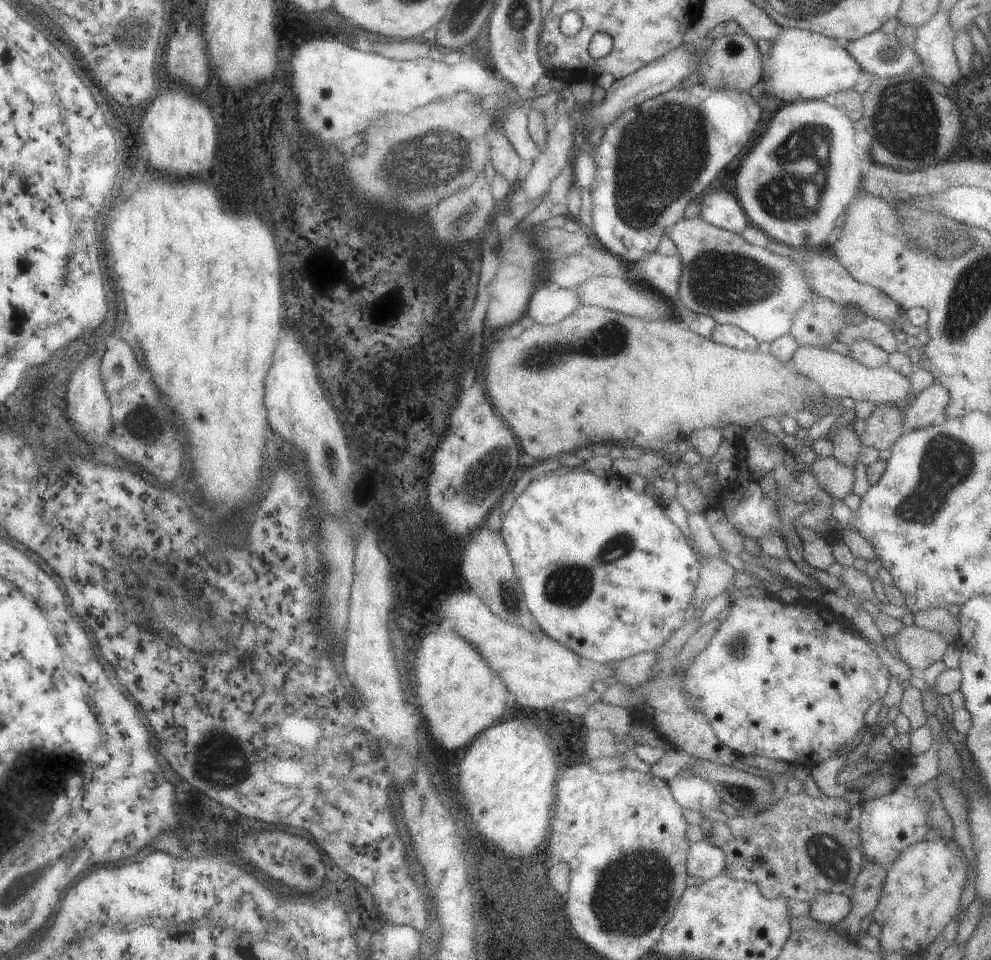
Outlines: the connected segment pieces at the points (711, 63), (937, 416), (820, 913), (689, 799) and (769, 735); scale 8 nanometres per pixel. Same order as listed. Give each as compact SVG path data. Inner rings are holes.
M744 31L718 37L713 40L707 51L703 52L699 60L698 72L702 74L701 84L708 87L715 95L729 90L748 91L763 76L761 58L762 54L756 41Z
M932 383L901 411L902 426L906 431L929 427L945 419L949 390L944 385Z
M830 891L818 893L808 904L810 918L831 926L846 918L852 908L847 895Z
M691 774L690 776L675 776L668 783L676 804L683 809L698 812L703 808L720 810L719 802L722 800L710 781Z
M745 592L731 601L728 616L685 670L685 695L711 724L718 740L737 757L758 755L812 768L831 756L842 755L840 749L866 726L866 710L886 694L892 676L870 644L842 621L824 624L812 608L812 603L783 603Z

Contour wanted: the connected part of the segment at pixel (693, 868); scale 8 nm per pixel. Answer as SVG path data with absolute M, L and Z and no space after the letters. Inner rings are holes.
M708 841L691 844L686 866L687 875L695 876L698 881L714 878L724 870L724 851L720 846Z

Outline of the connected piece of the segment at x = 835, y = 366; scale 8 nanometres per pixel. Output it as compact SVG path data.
M799 346L791 358L792 368L801 372L823 389L828 399L850 397L855 401L870 401L881 407L896 404L901 400L910 400L910 379L891 369L887 364L869 369L857 360L844 355L834 348Z

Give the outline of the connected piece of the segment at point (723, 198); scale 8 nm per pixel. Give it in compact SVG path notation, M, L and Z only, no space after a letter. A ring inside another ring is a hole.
M712 188L710 192L705 192L700 197L702 199L700 200L699 217L707 223L732 231L733 233L738 233L739 235L750 224L739 200L730 191L720 190L720 192L716 192L716 188Z

